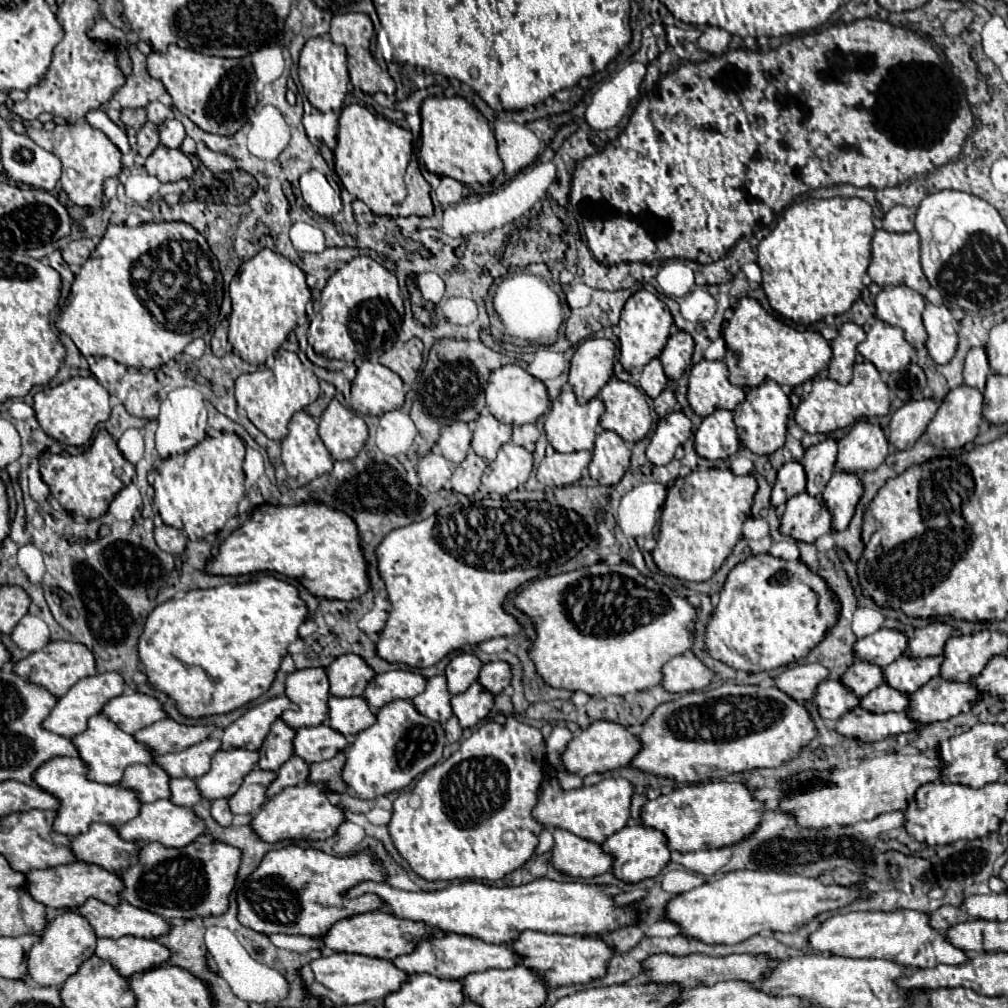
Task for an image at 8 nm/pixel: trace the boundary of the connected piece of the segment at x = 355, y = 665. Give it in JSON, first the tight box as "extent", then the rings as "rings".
{"extent":[327,653,375,697],"rings":[[[355,653],[337,657],[327,667],[327,673],[331,683],[331,695],[337,697],[363,695],[365,687],[375,677],[375,671],[365,663],[363,657],[357,657]]]}

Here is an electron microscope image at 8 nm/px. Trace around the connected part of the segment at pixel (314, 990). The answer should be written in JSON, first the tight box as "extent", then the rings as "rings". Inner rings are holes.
{"extent":[301,953,409,1005],"rings":[[[331,953],[319,957],[301,969],[301,977],[307,983],[311,995],[319,999],[331,999],[335,1005],[355,1005],[365,1001],[381,1001],[389,993],[401,989],[405,981],[409,981],[407,973],[401,973],[389,959],[367,957],[357,953]]]}

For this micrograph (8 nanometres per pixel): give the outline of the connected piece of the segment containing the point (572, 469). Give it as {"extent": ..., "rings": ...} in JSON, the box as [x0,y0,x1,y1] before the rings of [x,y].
{"extent":[537,445,589,487],"rings":[[[547,445],[547,455],[537,467],[537,479],[549,487],[563,487],[575,483],[583,469],[589,465],[589,451],[573,451],[573,453],[557,453],[551,445]]]}

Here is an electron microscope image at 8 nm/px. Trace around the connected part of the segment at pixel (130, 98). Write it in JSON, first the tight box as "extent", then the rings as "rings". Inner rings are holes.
{"extent":[113,47,151,109],"rings":[[[131,47],[129,53],[131,53],[131,61],[133,61],[133,73],[127,77],[127,83],[121,89],[117,89],[117,93],[113,97],[117,99],[117,103],[121,107],[137,109],[137,107],[145,107],[149,103],[145,83],[151,77],[147,73],[147,63],[145,63],[147,57],[137,47]]]}

